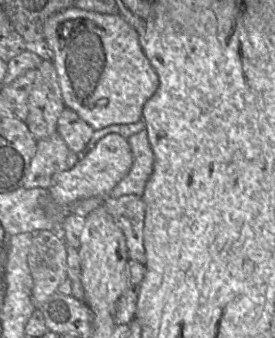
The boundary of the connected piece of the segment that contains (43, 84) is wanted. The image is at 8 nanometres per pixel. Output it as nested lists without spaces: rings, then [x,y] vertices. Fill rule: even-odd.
[[[43,61],[28,97],[25,121],[37,141],[57,132],[58,119],[65,108],[55,66]]]

